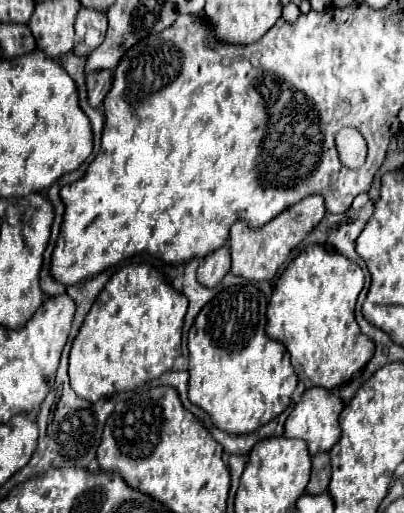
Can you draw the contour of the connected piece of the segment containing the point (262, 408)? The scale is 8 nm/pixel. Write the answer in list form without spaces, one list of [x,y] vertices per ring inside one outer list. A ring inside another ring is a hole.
[[[244,284],[244,286],[230,286],[230,288],[224,288],[222,292],[218,292],[214,296],[214,302],[210,302],[210,306],[204,306],[202,314],[198,314],[198,318],[194,320],[194,326],[192,326],[190,334],[188,334],[188,350],[190,350],[190,358],[188,358],[188,374],[190,374],[188,398],[190,398],[190,402],[194,406],[202,408],[212,418],[214,426],[218,426],[220,430],[224,430],[228,434],[250,434],[250,432],[258,430],[260,426],[268,424],[270,420],[274,420],[276,416],[280,416],[288,408],[292,392],[298,386],[298,376],[294,372],[294,366],[290,364],[290,354],[288,354],[286,346],[282,342],[276,342],[276,340],[268,338],[266,332],[264,332],[264,326],[266,326],[266,296],[254,284]]]

